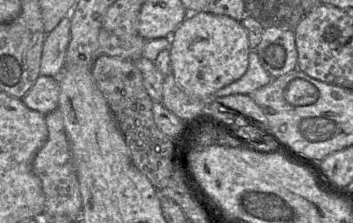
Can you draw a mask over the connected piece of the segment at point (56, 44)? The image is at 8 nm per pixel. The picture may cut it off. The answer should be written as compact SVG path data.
M70 16L64 17L58 25L46 35L40 75L57 78L65 64L66 52L71 40Z

